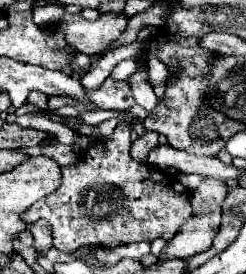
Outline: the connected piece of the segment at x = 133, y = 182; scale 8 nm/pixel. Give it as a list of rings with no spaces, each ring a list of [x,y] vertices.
[[[123,120],[115,128],[111,142],[93,144],[89,150],[85,150],[77,166],[73,164],[63,168],[63,184],[53,194],[33,204],[25,212],[25,220],[35,222],[37,218],[47,218],[53,226],[53,244],[61,252],[75,252],[83,246],[115,248],[131,242],[153,242],[155,238],[165,238],[165,240],[173,238],[173,234],[177,234],[181,224],[185,224],[193,214],[189,204],[189,190],[169,172],[153,170],[153,166],[149,164],[135,162],[129,154],[129,148],[131,148],[129,126]]]

